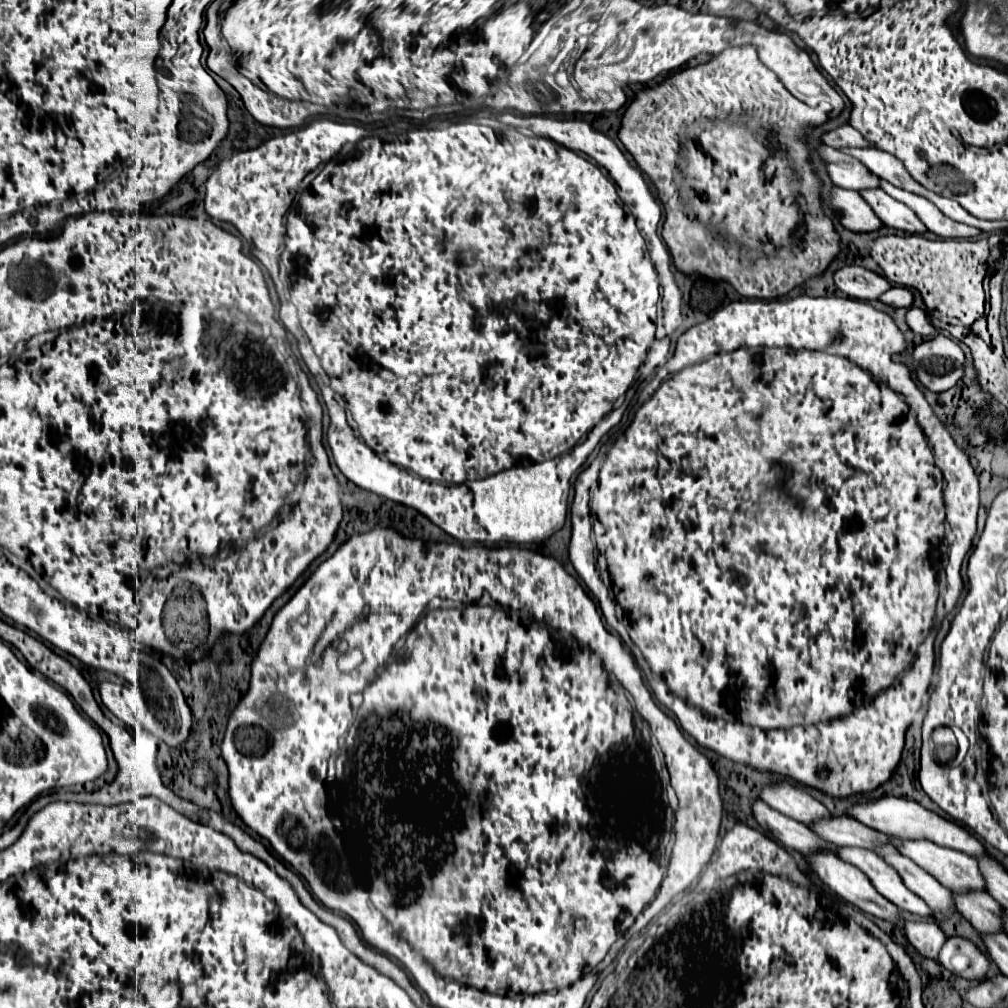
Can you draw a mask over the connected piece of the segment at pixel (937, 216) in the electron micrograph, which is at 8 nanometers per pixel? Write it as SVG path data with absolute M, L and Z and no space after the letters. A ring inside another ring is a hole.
M879 179L879 187L891 195L893 199L905 203L919 219L921 223L935 235L943 237L943 239L971 239L975 235L979 235L981 231L975 229L975 227L967 227L963 223L957 223L957 221L951 221L949 217L945 217L931 201L915 195L915 193L909 193L909 191L903 191L903 189L897 189L895 185Z

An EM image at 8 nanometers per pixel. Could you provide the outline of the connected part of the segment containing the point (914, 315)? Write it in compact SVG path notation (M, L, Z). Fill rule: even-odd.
M911 307L907 313L905 313L905 321L909 325L909 329L917 335L931 335L935 333L935 327L929 323L929 317L925 315L923 309L917 309L917 307Z

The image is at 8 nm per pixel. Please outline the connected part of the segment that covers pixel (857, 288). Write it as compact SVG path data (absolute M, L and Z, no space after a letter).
M855 265L837 269L833 279L835 279L837 289L843 291L847 297L863 299L863 301L873 301L891 287L891 283L885 277L865 267L855 267Z

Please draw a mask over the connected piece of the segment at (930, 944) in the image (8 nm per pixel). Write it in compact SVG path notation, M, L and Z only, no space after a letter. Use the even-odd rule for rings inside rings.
M905 919L903 931L909 939L909 943L925 957L937 961L937 953L945 941L945 933L931 921L925 919Z

